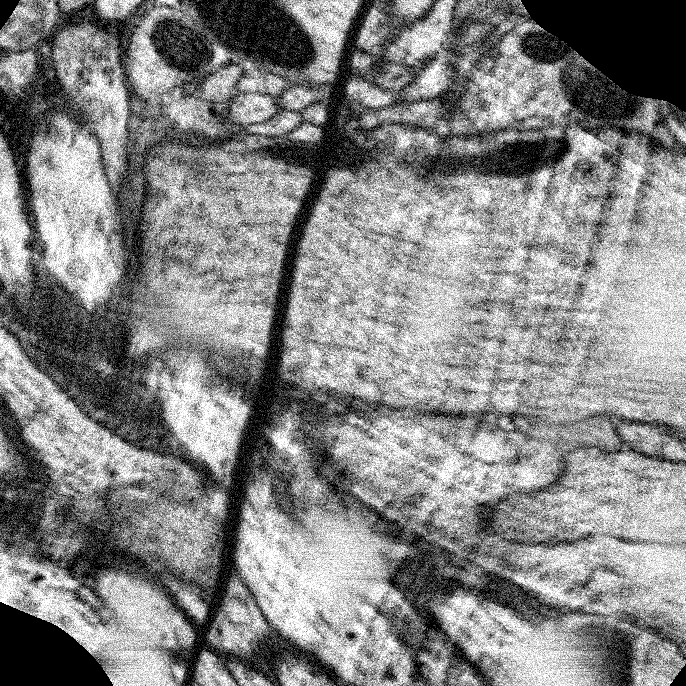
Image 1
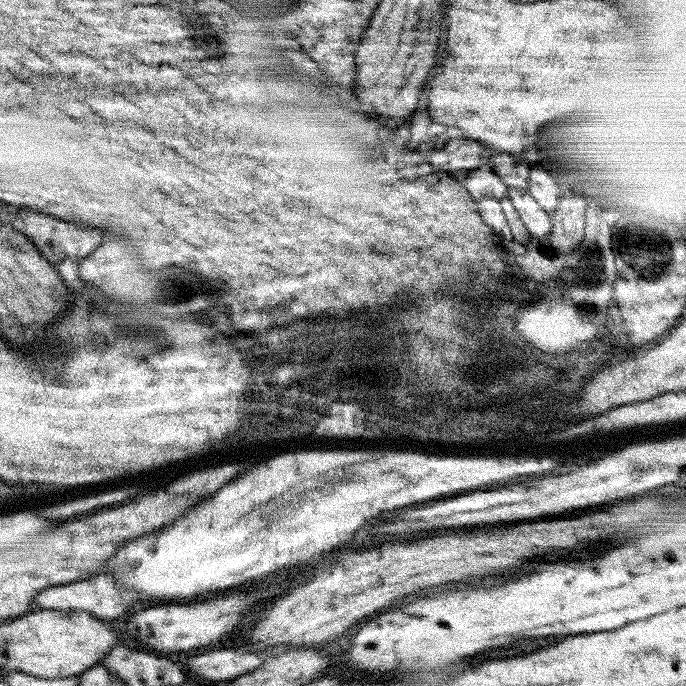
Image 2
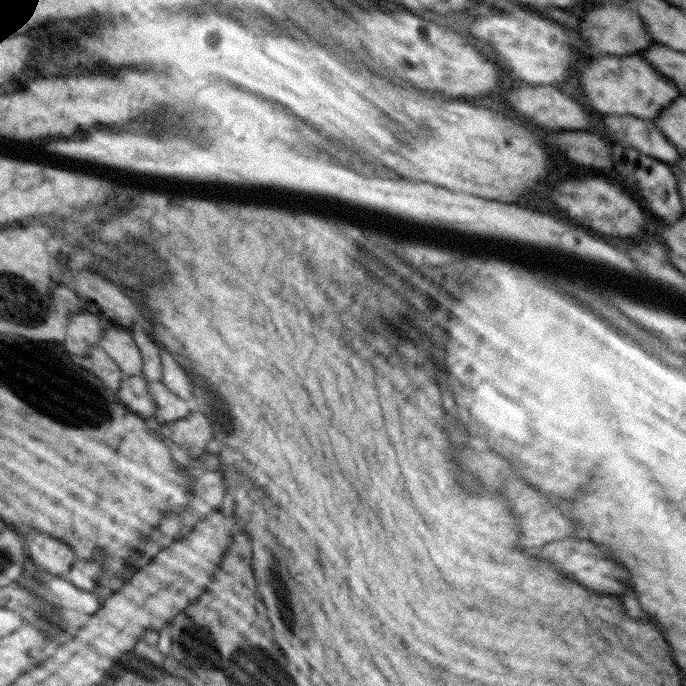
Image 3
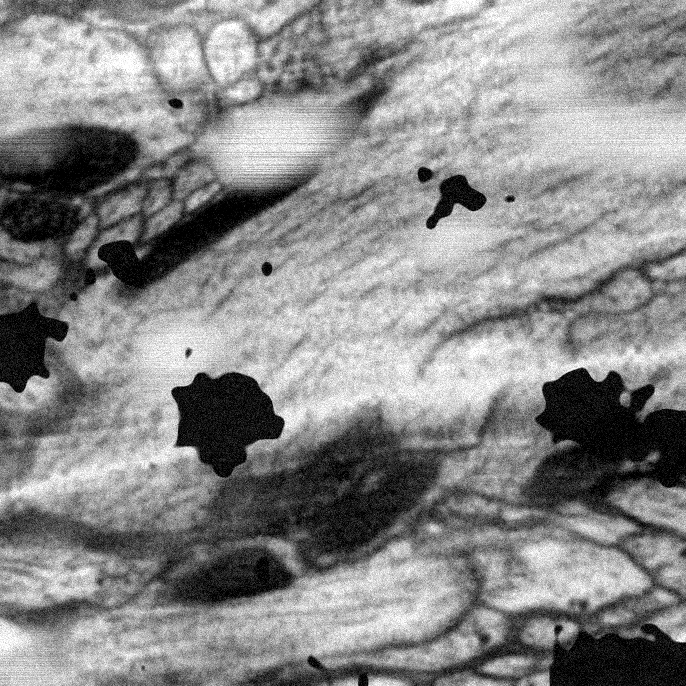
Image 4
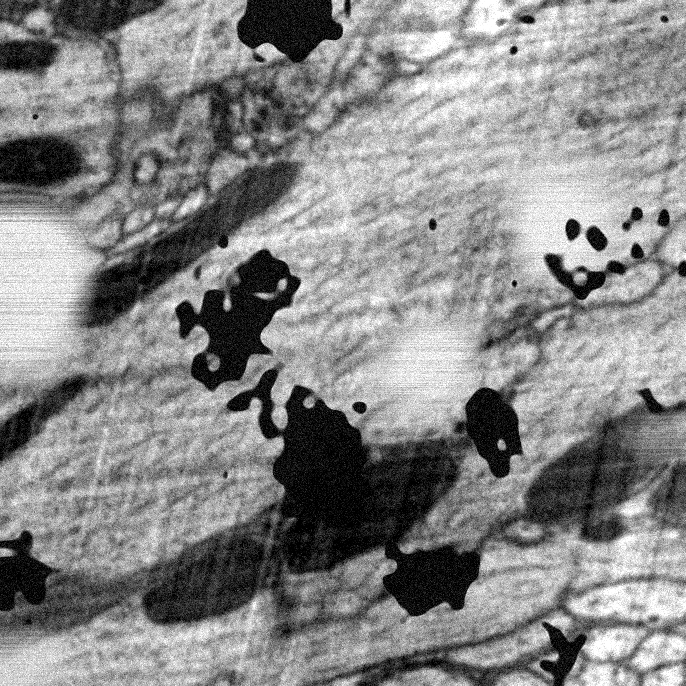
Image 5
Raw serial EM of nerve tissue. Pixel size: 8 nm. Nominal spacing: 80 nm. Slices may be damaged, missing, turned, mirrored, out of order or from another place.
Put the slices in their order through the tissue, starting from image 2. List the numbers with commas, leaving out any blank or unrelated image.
2, 3, 1, 4, 5

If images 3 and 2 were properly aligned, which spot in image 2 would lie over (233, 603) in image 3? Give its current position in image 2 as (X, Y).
(335, 43)

